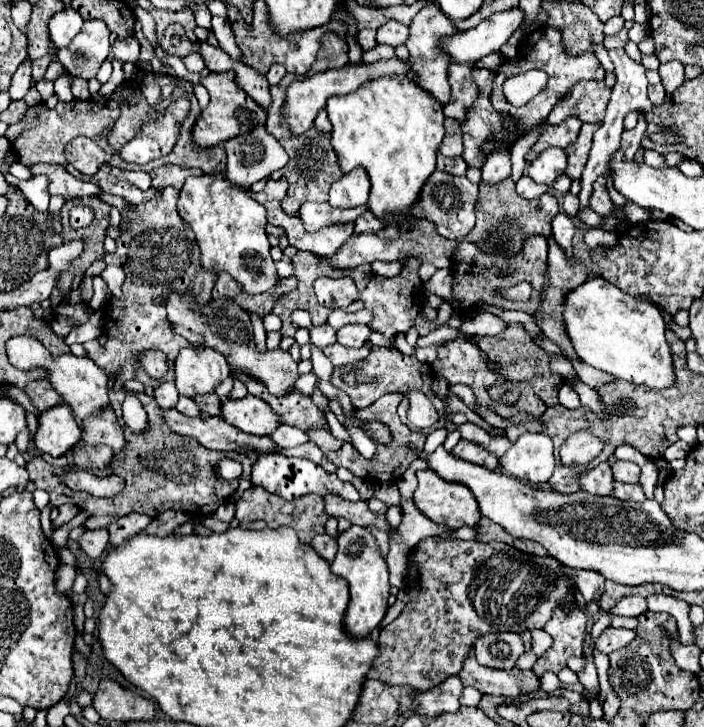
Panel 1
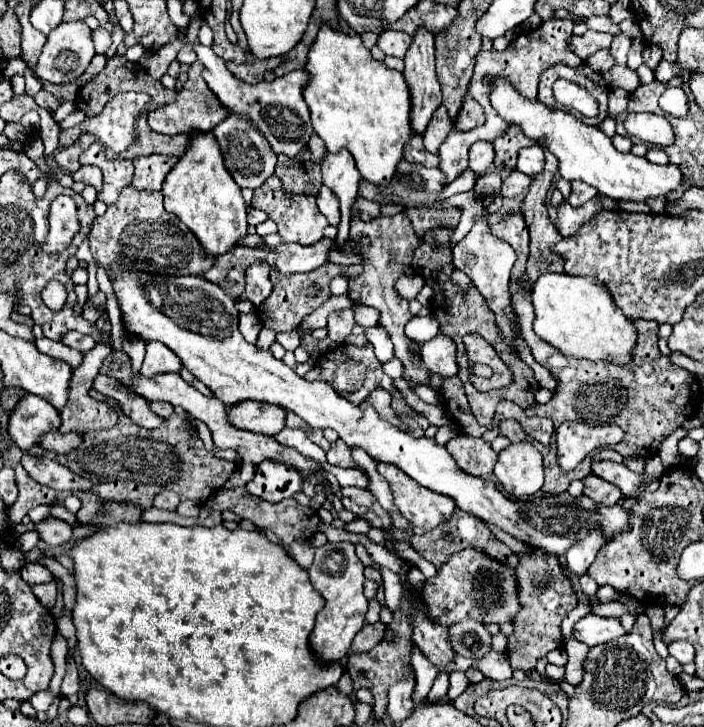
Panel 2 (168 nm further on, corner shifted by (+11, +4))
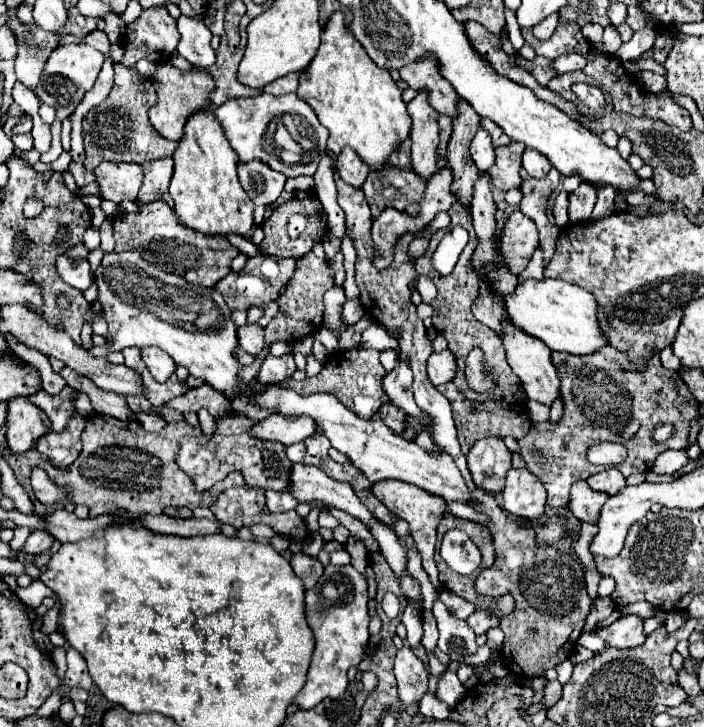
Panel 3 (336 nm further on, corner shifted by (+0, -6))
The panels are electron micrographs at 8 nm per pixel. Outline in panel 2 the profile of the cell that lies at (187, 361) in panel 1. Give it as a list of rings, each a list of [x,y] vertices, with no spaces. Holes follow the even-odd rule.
[[[150,341],[146,345],[146,357],[140,371],[144,377],[156,377],[158,373],[180,373],[180,369],[180,357],[176,357],[164,343]]]

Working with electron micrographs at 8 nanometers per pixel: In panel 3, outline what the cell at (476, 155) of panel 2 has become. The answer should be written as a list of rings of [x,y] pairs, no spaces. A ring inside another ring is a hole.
[[[483,127],[477,129],[473,141],[471,141],[471,159],[475,161],[475,165],[481,169],[481,171],[487,171],[491,167],[491,163],[495,161],[495,155],[493,155],[493,143],[491,143],[491,137],[487,135],[487,131]]]

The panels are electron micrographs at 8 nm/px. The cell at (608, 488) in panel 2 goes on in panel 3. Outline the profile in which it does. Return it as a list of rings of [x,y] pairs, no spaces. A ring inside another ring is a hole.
[[[579,481],[571,487],[571,499],[569,499],[569,509],[579,521],[587,523],[597,523],[599,511],[603,503],[607,501],[609,495],[593,491],[585,481]]]

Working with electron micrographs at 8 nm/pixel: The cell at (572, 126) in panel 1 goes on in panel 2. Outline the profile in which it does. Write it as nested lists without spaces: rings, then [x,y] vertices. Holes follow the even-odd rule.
[[[512,125],[512,129],[508,129],[502,137],[498,137],[494,141],[498,169],[506,169],[506,167],[514,169],[518,151],[528,145],[536,145],[536,141],[528,141],[528,137],[524,137],[524,133],[520,133],[520,129],[516,129],[516,125]]]

